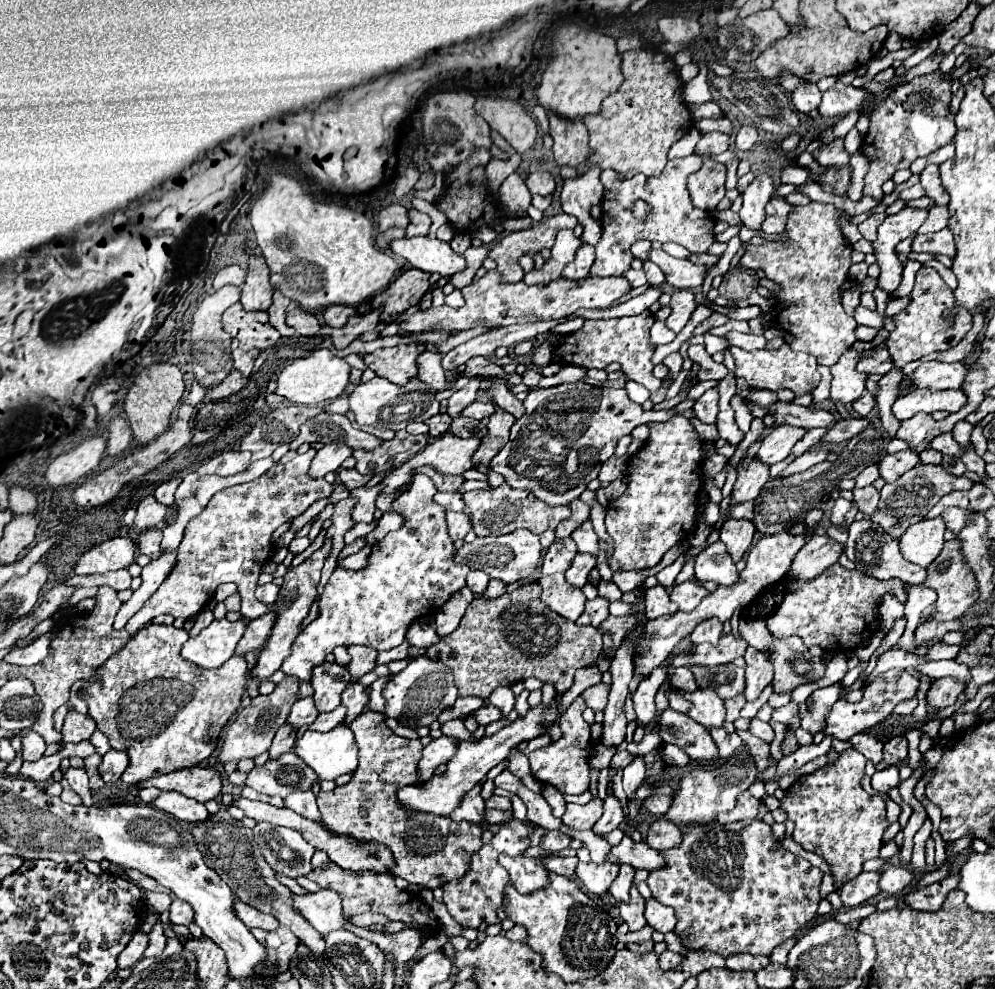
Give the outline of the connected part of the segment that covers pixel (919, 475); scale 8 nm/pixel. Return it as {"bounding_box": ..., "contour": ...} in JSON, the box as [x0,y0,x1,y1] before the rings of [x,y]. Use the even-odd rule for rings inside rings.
{"bounding_box":[870,464,972,540],"contour":[[[918,464],[912,470],[908,470],[906,474],[902,474],[896,482],[892,484],[884,484],[884,488],[880,490],[880,502],[876,512],[870,516],[874,520],[874,524],[882,526],[890,536],[894,536],[894,540],[900,540],[900,536],[904,534],[904,530],[918,522],[914,518],[926,518],[928,510],[946,494],[950,494],[952,490],[968,490],[972,486],[970,480],[960,478],[960,476],[952,476],[948,474],[942,466],[932,466],[932,464]]]}

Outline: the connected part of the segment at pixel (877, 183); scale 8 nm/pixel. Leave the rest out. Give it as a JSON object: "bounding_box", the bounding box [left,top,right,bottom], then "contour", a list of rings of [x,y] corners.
{"bounding_box":[862,70,956,200],"contour":[[[938,70],[934,74],[914,78],[912,82],[898,86],[896,92],[892,92],[886,100],[878,104],[878,108],[870,118],[870,130],[864,136],[862,144],[862,152],[870,160],[864,196],[880,200],[884,196],[882,184],[890,180],[896,170],[910,168],[910,164],[916,158],[928,156],[934,150],[942,148],[944,144],[952,142],[956,126],[954,126],[954,114],[948,112],[948,104],[952,100],[950,86],[952,80]]]}

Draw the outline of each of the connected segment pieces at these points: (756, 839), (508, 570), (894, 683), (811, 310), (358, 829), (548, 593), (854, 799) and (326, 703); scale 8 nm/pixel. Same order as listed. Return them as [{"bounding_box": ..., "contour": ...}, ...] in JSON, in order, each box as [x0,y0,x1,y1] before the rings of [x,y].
[{"bounding_box":[648,818,824,958],"contour":[[[754,818],[754,820],[740,820],[740,822],[732,822],[732,824],[700,824],[698,828],[682,828],[682,844],[678,848],[670,848],[670,852],[660,852],[664,858],[666,858],[666,864],[654,872],[650,872],[648,876],[648,886],[652,890],[652,896],[662,902],[664,906],[670,906],[674,908],[676,912],[676,936],[680,938],[682,946],[686,950],[707,950],[710,952],[716,952],[724,958],[732,956],[732,954],[762,954],[762,956],[770,956],[772,950],[784,942],[786,938],[798,934],[804,926],[808,926],[814,916],[816,916],[816,910],[818,910],[818,902],[820,902],[820,894],[818,894],[818,888],[820,888],[820,882],[822,882],[822,876],[824,872],[816,866],[812,866],[808,860],[784,850],[772,836],[772,830],[768,824],[764,824],[762,820]]]},{"bounding_box":[454,530,540,584],"contour":[[[516,530],[512,534],[504,536],[488,536],[488,538],[476,538],[474,542],[464,542],[462,548],[458,548],[454,554],[458,564],[466,564],[470,570],[482,570],[490,578],[498,578],[506,584],[510,582],[526,582],[532,578],[538,562],[540,562],[540,540],[530,530]]]},{"bounding_box":[824,668,916,740],"contour":[[[898,668],[890,669],[888,672],[876,676],[874,680],[870,680],[870,684],[864,688],[864,696],[860,702],[850,704],[844,698],[840,698],[828,716],[828,726],[826,726],[824,734],[838,738],[838,740],[848,740],[850,736],[864,732],[872,726],[876,726],[878,722],[882,722],[896,708],[898,702],[910,700],[914,694],[916,694],[916,676]]]},{"bounding_box":[740,202,858,366],"contour":[[[810,202],[808,206],[794,206],[788,216],[786,242],[764,242],[762,246],[748,246],[740,260],[742,268],[762,268],[766,278],[780,286],[776,294],[774,324],[794,336],[794,352],[812,354],[818,364],[832,366],[858,338],[854,334],[856,322],[842,310],[842,284],[848,282],[848,268],[852,266],[852,246],[838,228],[844,212],[834,204]]]},{"bounding_box":[318,712,482,890],"contour":[[[362,712],[354,722],[350,722],[350,730],[356,736],[356,744],[360,748],[360,764],[352,776],[352,780],[344,786],[336,786],[332,792],[320,792],[318,794],[318,808],[322,812],[320,822],[324,828],[330,828],[334,834],[350,836],[358,842],[378,842],[384,844],[392,856],[394,856],[394,868],[390,868],[392,876],[400,876],[408,880],[410,884],[420,884],[430,890],[444,886],[450,880],[458,880],[466,874],[470,868],[472,854],[482,848],[482,828],[480,824],[468,824],[468,822],[452,822],[448,816],[434,816],[434,814],[422,814],[422,812],[410,812],[398,804],[396,792],[402,786],[418,786],[424,780],[418,780],[418,756],[422,754],[422,742],[420,740],[408,740],[396,736],[384,722],[384,716],[378,712],[378,724],[374,724],[374,712]]]},{"bounding_box":[538,572,586,620],"contour":[[[562,572],[552,576],[542,576],[538,584],[542,586],[540,598],[550,610],[558,612],[560,616],[568,620],[576,620],[582,614],[586,596],[582,594],[580,588],[574,588],[572,584],[568,584]]]},{"bounding_box":[780,748,890,892],"contour":[[[850,748],[844,750],[832,764],[812,774],[800,776],[780,800],[788,818],[794,822],[792,838],[808,852],[824,858],[834,876],[836,892],[840,886],[854,880],[862,872],[862,864],[870,858],[878,858],[882,848],[882,836],[890,822],[886,820],[884,800],[876,794],[868,794],[860,782],[864,778],[866,758]]]},{"bounding_box":[310,662,352,712],"contour":[[[324,662],[322,666],[314,668],[314,676],[310,682],[314,686],[314,700],[318,712],[332,712],[340,704],[340,694],[352,682],[352,676],[348,668]]]}]

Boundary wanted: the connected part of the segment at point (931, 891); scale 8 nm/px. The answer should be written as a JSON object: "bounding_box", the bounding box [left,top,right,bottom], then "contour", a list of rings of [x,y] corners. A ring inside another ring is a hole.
{"bounding_box":[904,876,958,912],"contour":[[[948,876],[940,882],[926,886],[926,888],[910,890],[904,896],[904,902],[906,902],[906,906],[910,906],[912,910],[918,910],[918,912],[934,912],[934,910],[942,908],[946,894],[950,890],[954,890],[956,886],[958,886],[958,876]]]}

